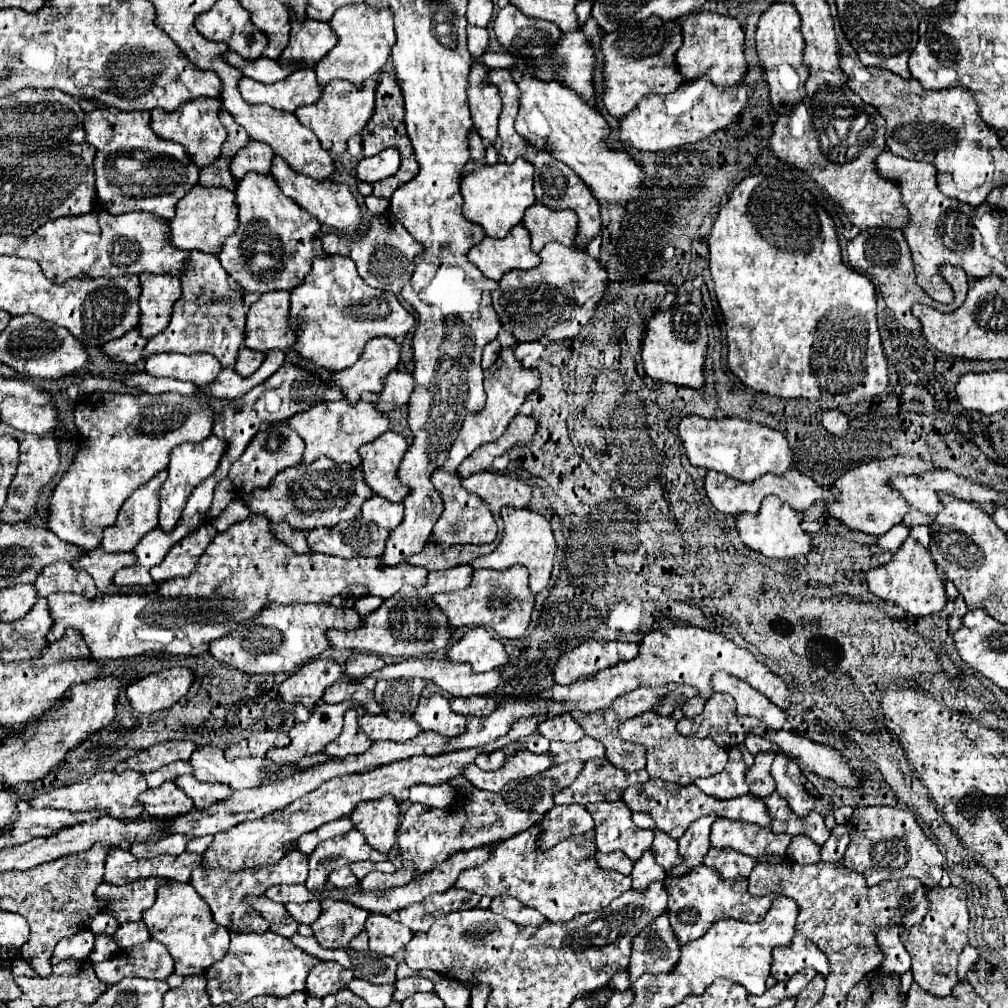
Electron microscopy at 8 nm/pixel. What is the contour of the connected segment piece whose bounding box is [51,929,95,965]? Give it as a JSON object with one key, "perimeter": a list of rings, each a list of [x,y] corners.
{"perimeter":[[[85,929],[83,933],[77,933],[75,937],[59,941],[59,945],[53,951],[51,963],[57,965],[59,961],[65,961],[65,959],[75,959],[75,961],[87,959],[87,955],[93,949],[93,939],[95,939],[95,935],[89,929]]]}

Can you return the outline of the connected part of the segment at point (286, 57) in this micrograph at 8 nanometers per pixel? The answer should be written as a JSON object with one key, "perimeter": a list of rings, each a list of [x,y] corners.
{"perimeter":[[[291,11],[291,41],[281,55],[281,61],[303,61],[307,67],[313,67],[321,57],[325,57],[337,43],[335,31],[329,23],[315,21],[309,17],[297,17]]]}

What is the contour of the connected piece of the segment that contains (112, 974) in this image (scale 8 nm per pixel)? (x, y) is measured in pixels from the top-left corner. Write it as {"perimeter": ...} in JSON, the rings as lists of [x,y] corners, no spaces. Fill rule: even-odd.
{"perimeter":[[[149,939],[143,945],[123,949],[115,957],[97,963],[95,973],[107,987],[119,983],[123,977],[145,977],[163,981],[173,973],[173,957],[161,943]]]}

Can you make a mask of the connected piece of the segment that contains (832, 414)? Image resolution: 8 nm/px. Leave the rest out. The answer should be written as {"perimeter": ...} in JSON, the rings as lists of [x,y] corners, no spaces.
{"perimeter":[[[823,411],[823,417],[821,417],[821,425],[829,431],[829,433],[845,433],[847,427],[849,427],[849,419],[843,411]]]}

